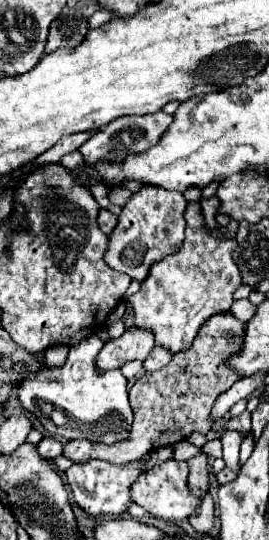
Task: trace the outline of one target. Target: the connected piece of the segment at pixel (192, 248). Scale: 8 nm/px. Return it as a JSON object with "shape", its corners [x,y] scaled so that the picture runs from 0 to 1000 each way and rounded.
{"shape":[[[703,376],[688,406],[688,446],[665,465],[628,480],[576,487],[554,517],[539,517],[524,535],[480,554],[502,576],[502,606],[561,613],[576,639],[613,643],[643,657],[710,643],[710,631],[762,591],[859,572],[866,543],[896,528],[896,509],[859,480],[859,465],[881,457],[874,443],[792,439],[755,417],[740,376]]]}

